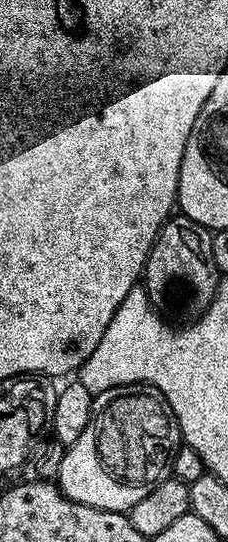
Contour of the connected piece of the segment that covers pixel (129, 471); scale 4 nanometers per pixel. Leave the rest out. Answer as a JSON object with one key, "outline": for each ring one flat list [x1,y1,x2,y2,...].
{"outline":[[144,382,113,386,94,395,88,428,80,432,76,444,66,447,56,485,63,496,78,504,129,512,156,484,171,477,172,460,181,445,176,416,155,386]]}

